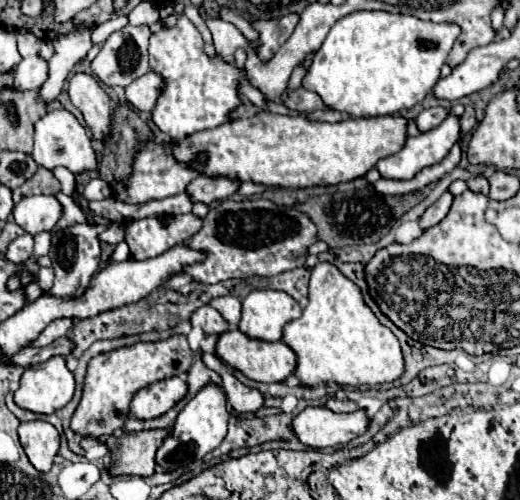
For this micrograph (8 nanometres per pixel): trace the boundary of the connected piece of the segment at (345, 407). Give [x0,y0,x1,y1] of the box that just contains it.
[327,396,359,412]

